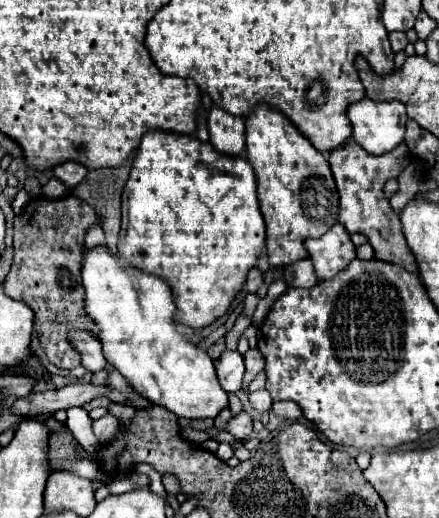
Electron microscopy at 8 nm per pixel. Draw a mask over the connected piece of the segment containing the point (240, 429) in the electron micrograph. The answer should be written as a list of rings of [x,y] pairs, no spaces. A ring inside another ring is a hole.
[[[246,411],[230,417],[230,421],[226,423],[226,431],[232,433],[234,437],[246,441],[252,435],[252,417]]]

